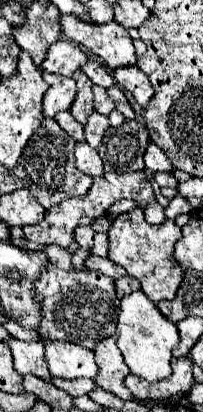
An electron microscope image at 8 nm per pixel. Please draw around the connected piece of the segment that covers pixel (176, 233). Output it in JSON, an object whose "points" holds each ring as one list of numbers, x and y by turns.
{"points":[[134,207,132,211,116,217,112,221,112,227,108,231,110,237,110,251,108,257,122,265,128,275,136,277,142,283,142,291,154,301,162,299,174,299,176,289,180,289,184,281,184,269,180,263,176,263,174,257,174,243,178,237,182,237,180,227,174,223,174,219,164,219,160,225,150,225,144,219,144,211,140,207]]}

